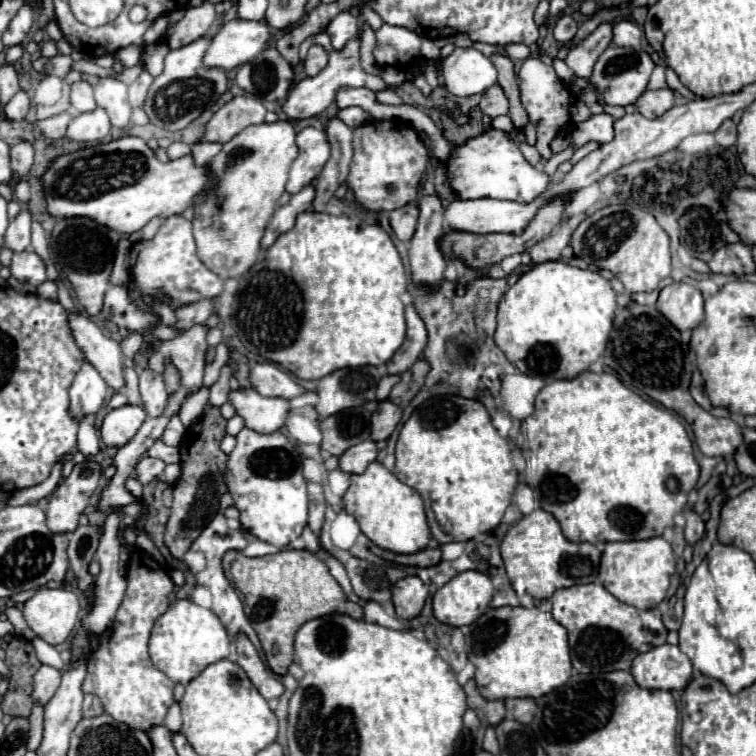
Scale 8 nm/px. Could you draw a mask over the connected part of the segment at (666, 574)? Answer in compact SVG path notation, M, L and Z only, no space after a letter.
M661 536L631 542L607 542L601 556L599 582L621 602L645 610L661 604L661 600L667 594L673 572L675 572L675 556L671 544Z

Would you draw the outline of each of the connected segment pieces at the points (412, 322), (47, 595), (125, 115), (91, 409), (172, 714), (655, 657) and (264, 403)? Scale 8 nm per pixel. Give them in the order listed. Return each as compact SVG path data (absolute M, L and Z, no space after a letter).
M407 304L405 318L407 318L407 338L403 346L395 352L393 360L389 360L387 364L389 374L403 374L405 370L409 370L413 362L421 358L423 348L427 346L427 328L413 304Z
M69 588L39 590L23 608L29 628L51 646L63 644L73 634L79 612L79 596Z
M99 78L95 86L97 106L105 108L115 128L125 128L131 118L131 104L127 100L127 86L115 78Z
M87 360L83 362L81 370L77 372L73 384L71 384L71 414L75 418L81 418L85 414L93 416L101 410L103 400L107 396L107 384L101 378L101 374L97 372L97 368L93 368Z
M173 704L163 720L163 724L173 732L173 734L179 734L181 730L181 712L179 712L179 704Z
M661 644L633 660L631 674L643 688L653 690L683 690L691 682L691 660L679 646Z
M239 388L229 392L229 402L245 420L245 426L255 432L275 432L285 424L289 402L283 398L265 398L253 388Z

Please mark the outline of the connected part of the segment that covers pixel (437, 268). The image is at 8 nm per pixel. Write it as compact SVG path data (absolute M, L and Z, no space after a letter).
M423 196L419 200L419 224L409 242L409 262L415 284L439 284L445 270L445 254L441 252L441 238L445 236L443 206L437 196Z

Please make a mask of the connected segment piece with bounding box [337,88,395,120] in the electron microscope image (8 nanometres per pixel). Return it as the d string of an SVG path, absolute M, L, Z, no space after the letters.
M343 88L337 92L337 106L359 106L363 108L373 120L393 120L395 118L395 106L381 104L373 90L369 88Z

